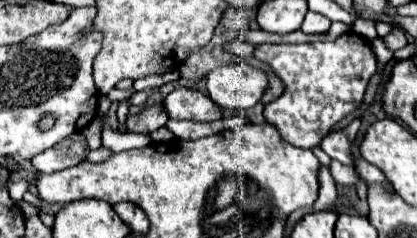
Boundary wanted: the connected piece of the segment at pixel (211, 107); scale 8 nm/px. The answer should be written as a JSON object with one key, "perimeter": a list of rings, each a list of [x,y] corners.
{"perimeter":[[[177,88],[167,94],[163,100],[163,108],[169,118],[175,120],[197,120],[197,122],[213,122],[223,116],[221,108],[209,100],[199,90],[193,88]]]}

